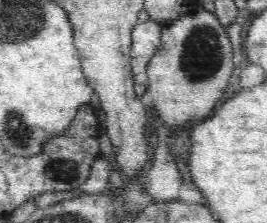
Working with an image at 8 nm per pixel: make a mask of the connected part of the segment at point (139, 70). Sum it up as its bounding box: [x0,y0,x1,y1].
[131,21,164,98]

